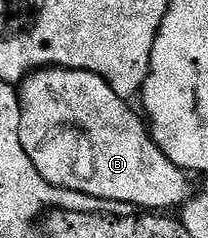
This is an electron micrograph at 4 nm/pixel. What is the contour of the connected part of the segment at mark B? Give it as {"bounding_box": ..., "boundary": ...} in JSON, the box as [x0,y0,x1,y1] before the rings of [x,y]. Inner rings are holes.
{"bounding_box":[18,67,192,211],"boundary":[[[47,67],[44,69],[36,69],[34,72],[29,73],[26,76],[26,80],[21,82],[18,89],[18,98],[20,99],[20,127],[18,128],[18,134],[20,135],[20,147],[24,147],[24,155],[28,155],[28,159],[32,159],[32,167],[36,167],[36,171],[40,171],[40,175],[48,183],[52,183],[56,187],[61,189],[67,189],[68,191],[76,191],[77,193],[83,193],[89,197],[95,197],[96,199],[104,199],[105,201],[115,201],[116,203],[128,203],[134,206],[138,211],[150,211],[153,205],[163,205],[163,210],[174,211],[179,207],[186,204],[192,196],[192,188],[190,189],[191,178],[187,176],[183,170],[178,169],[168,159],[168,155],[164,155],[164,151],[160,151],[160,147],[154,142],[154,137],[150,134],[147,122],[134,114],[134,109],[129,100],[115,93],[108,95],[107,90],[102,87],[98,87],[98,90],[93,93],[90,89],[78,90],[78,85],[95,85],[96,87],[102,85],[100,75],[92,75],[92,71],[80,71],[79,69],[56,69],[53,67]]]}

